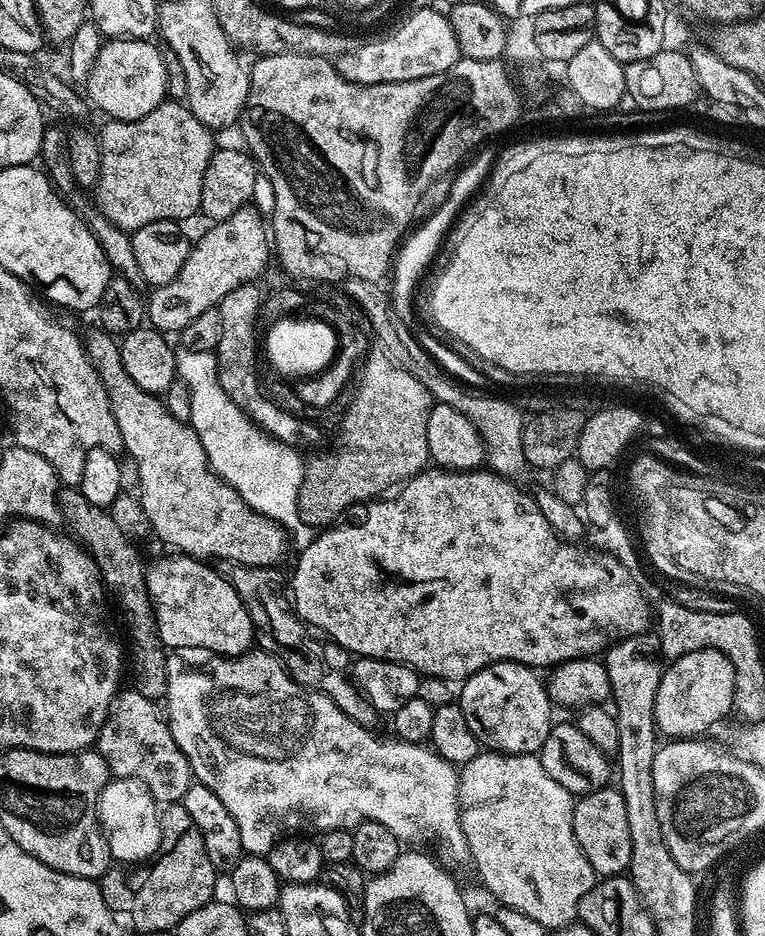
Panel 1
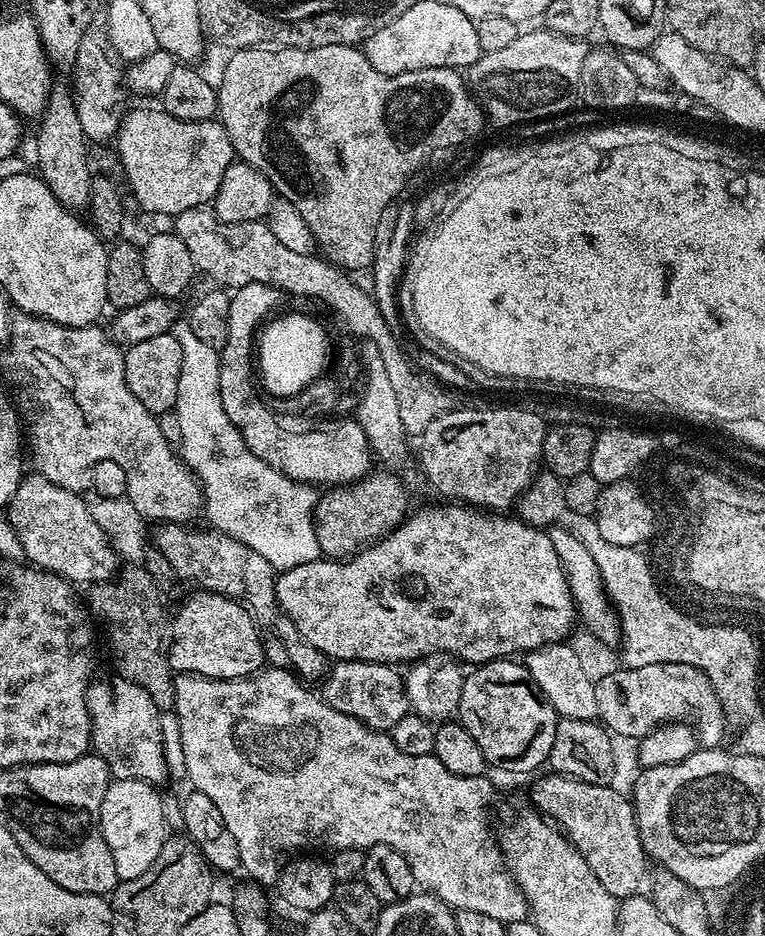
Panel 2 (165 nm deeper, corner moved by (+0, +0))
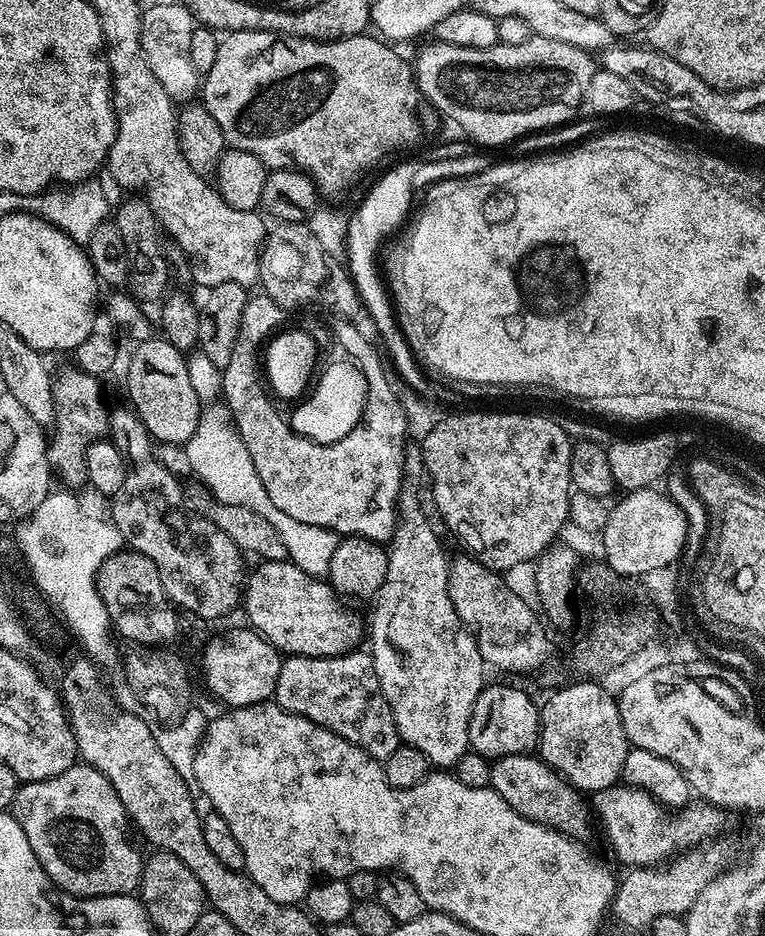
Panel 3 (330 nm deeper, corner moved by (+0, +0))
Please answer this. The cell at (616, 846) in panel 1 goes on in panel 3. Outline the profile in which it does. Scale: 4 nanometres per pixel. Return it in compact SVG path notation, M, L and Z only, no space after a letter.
M539 755L502 756L493 759L491 766L490 786L498 794L498 798L506 802L506 806L510 806L527 820L558 830L571 840L587 841L587 836L592 832L592 824L588 821L590 808L589 805L588 808L584 805L585 797L550 765L544 763Z

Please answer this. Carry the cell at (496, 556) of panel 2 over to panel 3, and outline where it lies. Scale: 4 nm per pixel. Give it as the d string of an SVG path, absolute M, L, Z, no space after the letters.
M289 559L265 560L257 565L253 572L251 569L247 573L242 589L242 609L248 616L249 625L266 637L277 652L288 656L342 656L361 647L360 639L366 636L365 621L363 624L359 614L344 605L347 603L332 589L331 584L306 574Z

